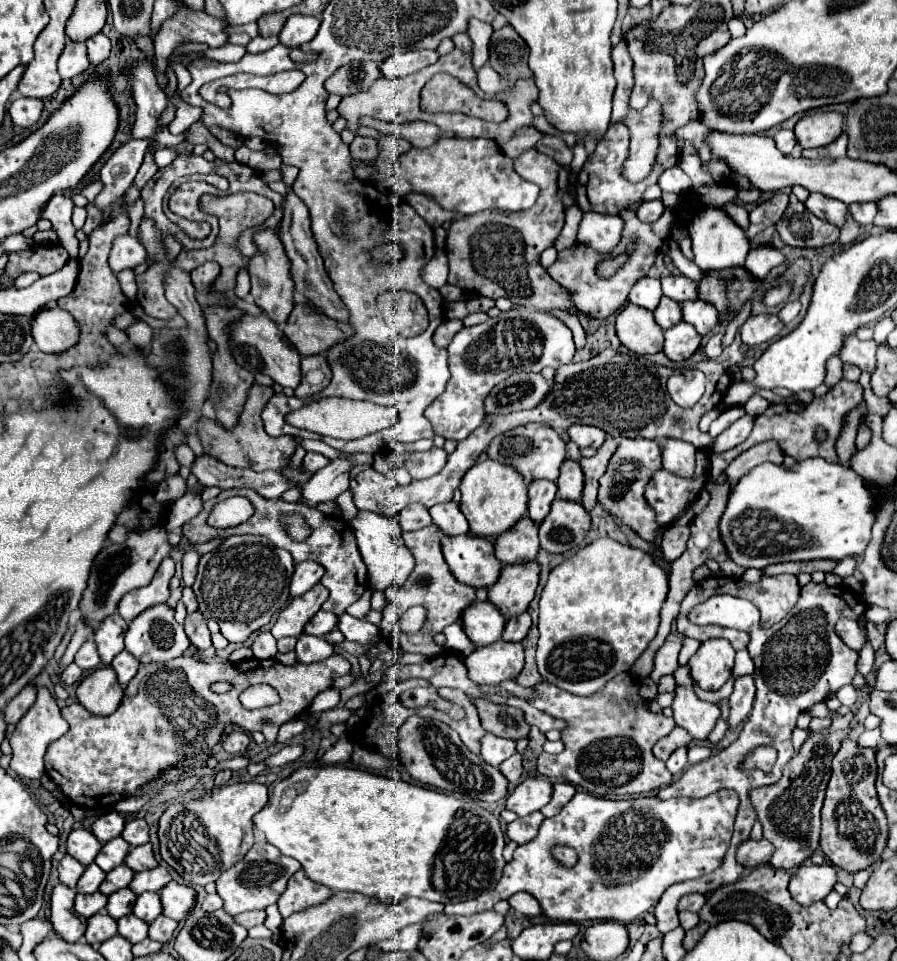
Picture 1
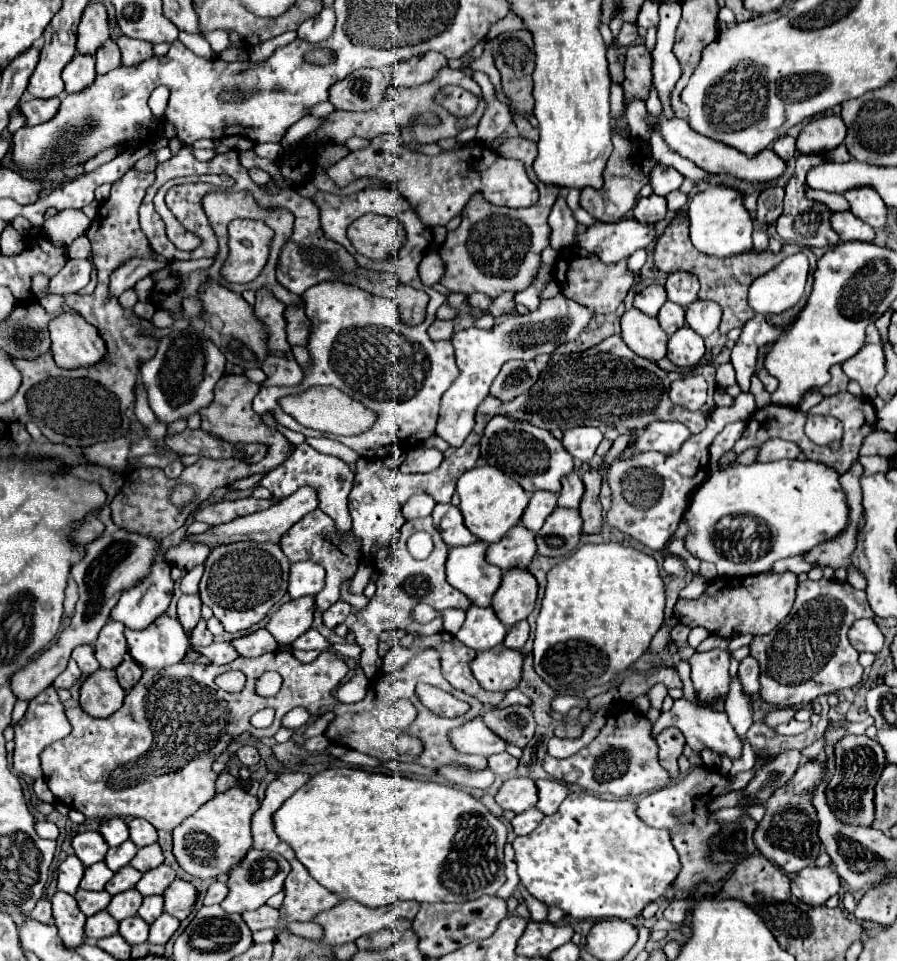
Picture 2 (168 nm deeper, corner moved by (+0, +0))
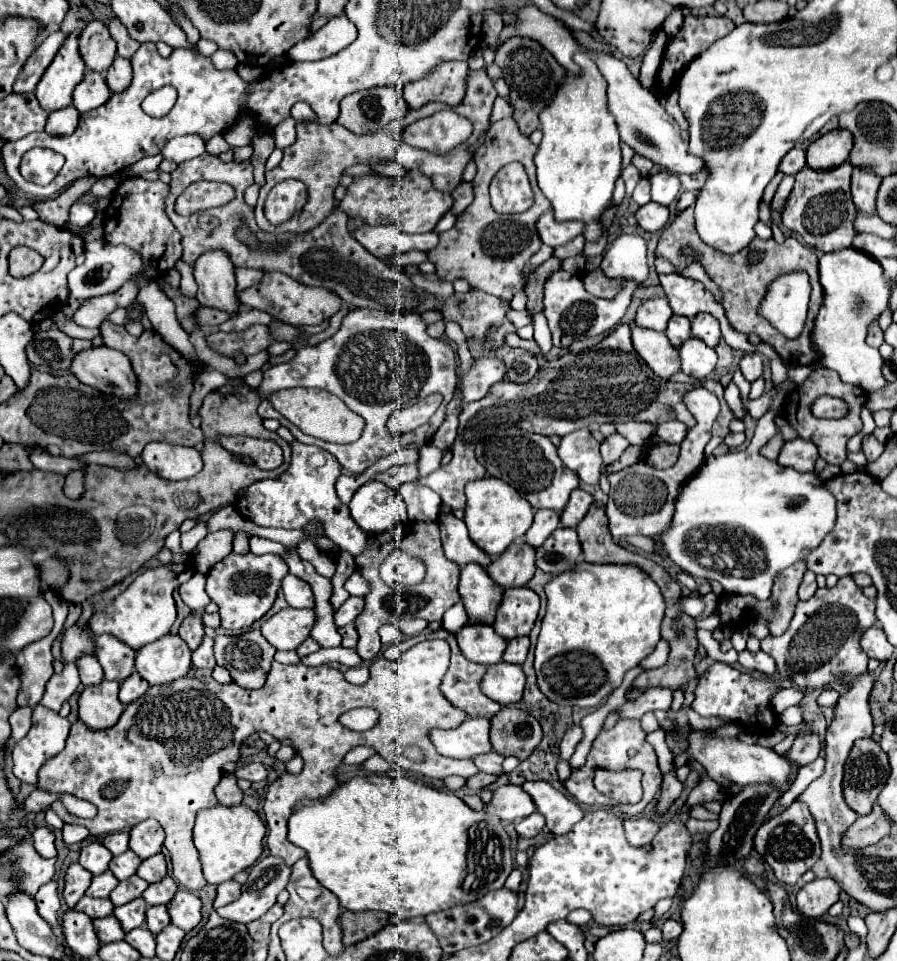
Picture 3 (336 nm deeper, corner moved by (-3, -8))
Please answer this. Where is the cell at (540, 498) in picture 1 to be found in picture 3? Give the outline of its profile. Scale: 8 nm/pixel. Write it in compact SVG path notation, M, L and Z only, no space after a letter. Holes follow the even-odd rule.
M537 510L535 512L535 520L533 526L529 528L525 542L529 542L533 548L539 548L549 536L551 532L559 526L559 514L551 512L551 510Z

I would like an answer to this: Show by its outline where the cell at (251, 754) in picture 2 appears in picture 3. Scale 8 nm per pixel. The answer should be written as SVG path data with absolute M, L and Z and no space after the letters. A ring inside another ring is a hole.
M249 764L245 768L235 770L235 776L237 778L245 778L249 782L263 782L267 778L267 770L265 770L263 764Z

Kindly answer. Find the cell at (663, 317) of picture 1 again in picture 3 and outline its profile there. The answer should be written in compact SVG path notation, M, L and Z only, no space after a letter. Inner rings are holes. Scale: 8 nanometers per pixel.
M673 314L671 320L669 320L669 326L667 326L665 334L671 340L671 344L675 348L679 348L687 338L691 338L691 322L689 322L689 318Z

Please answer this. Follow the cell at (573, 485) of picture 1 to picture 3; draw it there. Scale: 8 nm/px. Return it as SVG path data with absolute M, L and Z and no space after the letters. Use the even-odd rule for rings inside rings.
M581 488L573 490L571 498L569 498L567 506L565 506L565 510L561 512L561 526L563 528L575 528L583 520L585 512L589 510L591 504L593 504L593 496L591 494L587 494Z

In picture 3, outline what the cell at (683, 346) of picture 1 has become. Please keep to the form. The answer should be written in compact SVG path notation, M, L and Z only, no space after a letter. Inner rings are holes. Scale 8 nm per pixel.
M695 338L685 340L685 344L679 348L679 352L681 352L681 370L699 380L709 376L717 364L715 350Z

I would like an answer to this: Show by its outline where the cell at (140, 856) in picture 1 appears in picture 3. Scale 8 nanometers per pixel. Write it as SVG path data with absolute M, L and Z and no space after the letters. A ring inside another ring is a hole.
M155 854L153 858L147 858L141 862L137 876L147 880L147 882L159 882L161 878L167 876L167 864L165 864L165 856L163 854Z

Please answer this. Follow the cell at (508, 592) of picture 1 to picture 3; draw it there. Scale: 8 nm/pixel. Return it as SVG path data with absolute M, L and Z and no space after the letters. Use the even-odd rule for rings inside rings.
M509 588L497 610L493 628L505 640L527 636L537 620L537 612L539 596L531 588Z

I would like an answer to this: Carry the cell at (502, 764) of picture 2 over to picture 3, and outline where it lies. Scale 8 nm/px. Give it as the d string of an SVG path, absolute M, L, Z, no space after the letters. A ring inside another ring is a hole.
M487 752L487 754L481 754L481 756L475 756L473 758L475 766L481 770L481 772L489 772L489 774L501 774L501 762L503 762L503 756L499 752Z

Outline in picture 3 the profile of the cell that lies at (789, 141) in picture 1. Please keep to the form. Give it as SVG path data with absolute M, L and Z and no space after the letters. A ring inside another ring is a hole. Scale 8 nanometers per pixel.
M793 148L793 150L789 150L789 152L785 154L785 158L781 160L779 170L783 170L785 174L797 174L805 164L807 164L807 160L805 160L805 150Z

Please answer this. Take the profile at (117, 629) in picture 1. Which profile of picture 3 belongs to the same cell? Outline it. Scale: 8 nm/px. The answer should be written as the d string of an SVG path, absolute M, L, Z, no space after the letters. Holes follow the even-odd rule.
M111 634L95 638L95 656L101 662L107 680L123 682L135 670L135 652Z

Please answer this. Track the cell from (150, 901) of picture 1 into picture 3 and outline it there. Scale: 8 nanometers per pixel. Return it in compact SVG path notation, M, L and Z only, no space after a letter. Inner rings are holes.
M149 906L149 908L147 908L145 926L147 926L147 930L151 930L153 934L159 934L169 922L171 922L171 918L169 918L169 912L167 912L165 906Z

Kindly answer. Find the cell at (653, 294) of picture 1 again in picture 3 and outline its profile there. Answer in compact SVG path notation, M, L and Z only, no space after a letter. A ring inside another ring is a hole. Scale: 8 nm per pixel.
M651 298L651 300L647 300L647 302L637 310L635 324L641 326L641 328L665 332L671 314L673 314L673 312L671 312L671 306L669 306L669 302L667 302L665 298Z

